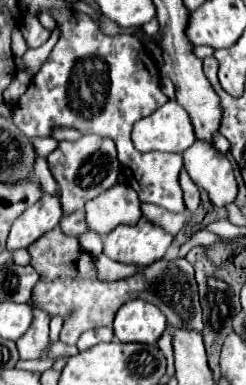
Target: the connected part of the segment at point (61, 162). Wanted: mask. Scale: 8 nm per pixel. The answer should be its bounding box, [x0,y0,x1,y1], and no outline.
[46,134,120,214]

